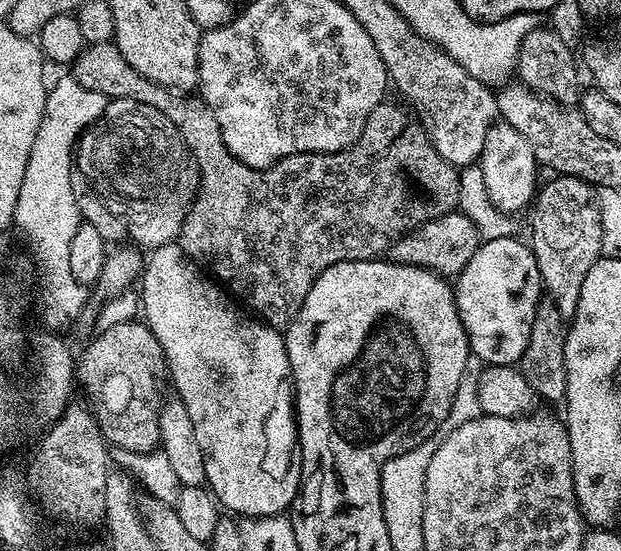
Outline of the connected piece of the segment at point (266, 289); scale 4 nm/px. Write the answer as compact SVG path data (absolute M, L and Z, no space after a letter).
M86 44L80 55L73 60L71 75L79 83L83 83L83 87L91 87L91 91L99 91L107 99L118 97L119 99L135 99L139 103L147 103L147 107L155 107L155 111L167 115L167 119L171 119L171 123L175 123L183 143L189 148L189 153L192 155L195 164L197 164L199 174L197 200L187 211L187 219L181 228L179 238L181 250L190 259L197 262L202 270L210 271L209 269L213 269L214 274L212 273L212 276L246 310L252 311L266 325L270 325L272 329L284 331L289 328L299 311L299 307L303 307L303 299L307 299L307 291L311 291L315 279L323 271L327 271L327 267L335 267L335 263L343 263L344 261L371 261L380 258L388 250L389 246L398 241L404 233L409 233L413 229L419 228L424 221L442 217L457 209L459 183L461 182L458 170L451 163L447 163L447 159L443 159L439 155L439 151L435 151L428 132L422 126L420 129L419 126L413 125L412 119L397 105L389 105L390 103L377 105L375 111L371 111L363 131L357 136L357 141L347 149L340 149L334 153L296 153L290 157L284 157L282 161L276 161L273 165L268 165L266 169L256 169L250 165L244 165L242 161L235 159L235 155L231 155L231 151L227 151L227 147L223 143L223 135L219 131L219 123L215 119L215 111L211 111L211 107L207 107L207 103L202 101L200 96L186 95L184 92L163 87L159 83L151 83L151 79L139 75L139 71L135 71L135 67L131 67L131 63L127 63L127 59L123 59L123 55L118 51L116 44Z

